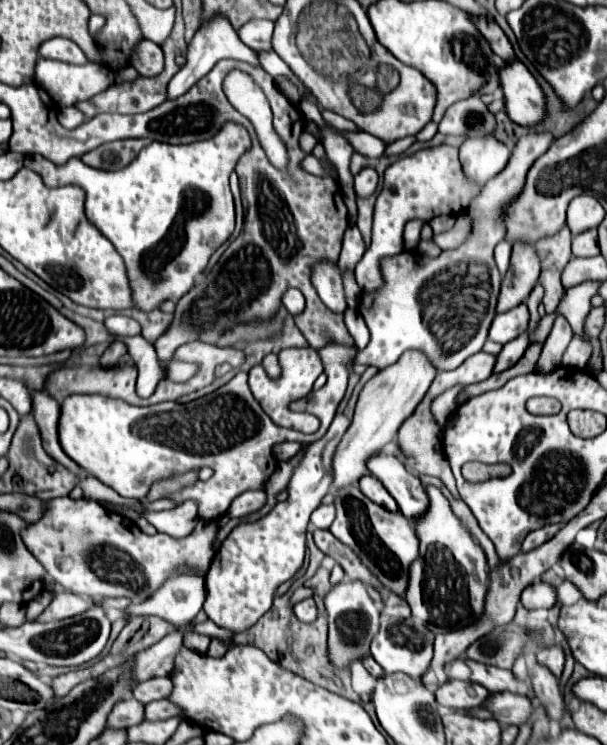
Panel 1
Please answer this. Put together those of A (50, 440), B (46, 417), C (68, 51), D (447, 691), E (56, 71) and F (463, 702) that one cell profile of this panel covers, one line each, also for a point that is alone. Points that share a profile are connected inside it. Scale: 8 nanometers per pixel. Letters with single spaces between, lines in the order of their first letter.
A B
C
D F
E

